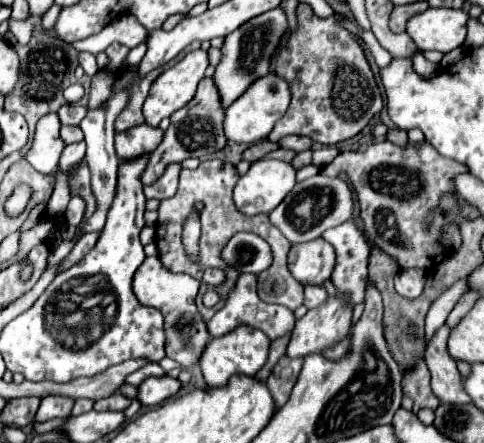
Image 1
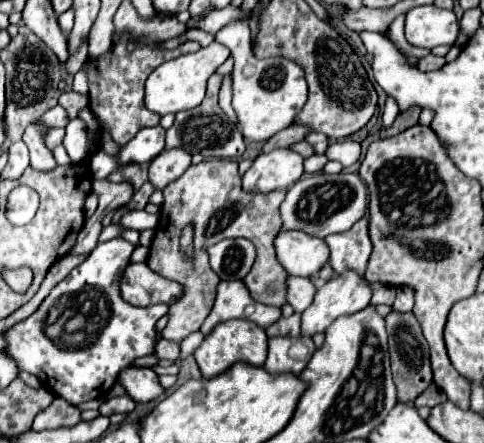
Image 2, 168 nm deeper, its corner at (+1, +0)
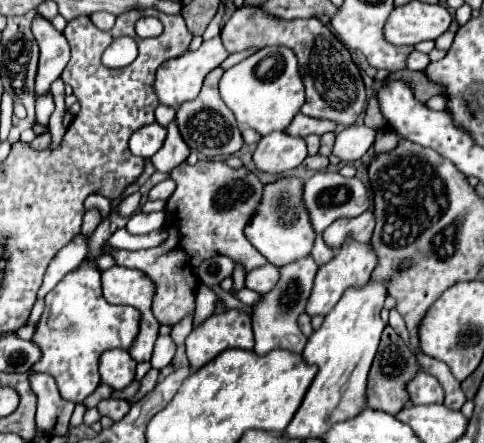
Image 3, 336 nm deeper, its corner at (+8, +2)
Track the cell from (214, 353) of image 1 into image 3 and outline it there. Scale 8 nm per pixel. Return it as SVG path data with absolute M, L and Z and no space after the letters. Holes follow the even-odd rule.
M226 310L212 314L198 324L186 338L186 354L194 370L208 364L228 348L254 348L254 334L250 316L242 310Z

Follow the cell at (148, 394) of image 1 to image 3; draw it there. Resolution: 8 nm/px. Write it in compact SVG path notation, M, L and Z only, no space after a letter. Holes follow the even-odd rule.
M106 350L100 356L100 378L114 390L122 390L134 380L136 362L126 350Z

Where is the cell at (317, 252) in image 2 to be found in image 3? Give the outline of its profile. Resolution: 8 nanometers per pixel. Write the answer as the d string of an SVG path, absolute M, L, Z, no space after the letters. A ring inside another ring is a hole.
M280 178L276 182L264 184L262 200L256 206L244 234L248 242L274 266L284 266L288 262L296 262L300 258L310 256L316 232L312 230L308 210L302 202L302 178Z

